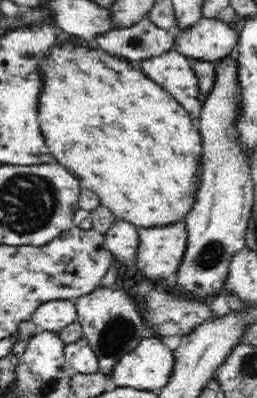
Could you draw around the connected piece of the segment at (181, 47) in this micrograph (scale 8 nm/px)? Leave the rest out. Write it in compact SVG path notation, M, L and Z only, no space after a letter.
M201 18L195 26L174 33L174 50L189 59L217 62L231 54L237 44L237 32L220 19Z

